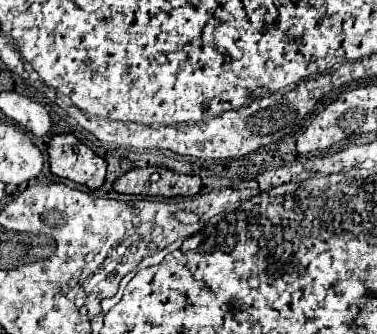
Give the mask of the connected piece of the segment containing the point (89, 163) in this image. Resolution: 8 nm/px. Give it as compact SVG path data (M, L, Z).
M72 133L54 135L48 143L50 171L62 179L98 189L106 177L106 161L82 145Z

